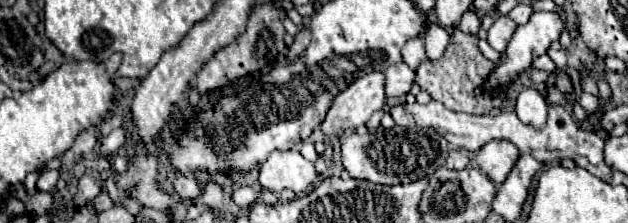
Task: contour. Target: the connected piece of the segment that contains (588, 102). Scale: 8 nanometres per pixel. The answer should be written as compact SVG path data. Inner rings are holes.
M583 92L578 97L579 104L591 114L595 114L599 109L599 99L597 96Z

